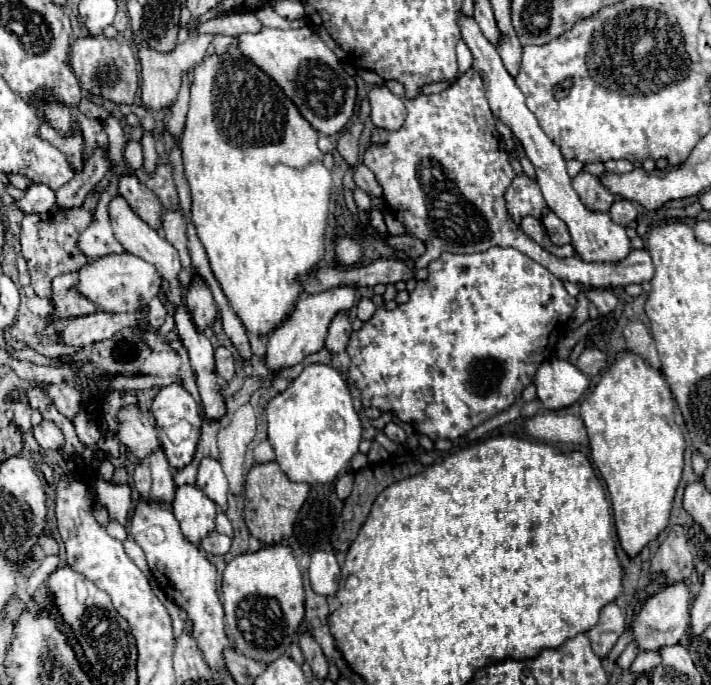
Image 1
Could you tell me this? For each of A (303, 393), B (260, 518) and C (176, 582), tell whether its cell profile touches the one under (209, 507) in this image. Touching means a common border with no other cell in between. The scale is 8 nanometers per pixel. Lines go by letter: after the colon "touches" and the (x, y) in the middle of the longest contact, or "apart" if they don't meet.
A: apart
B: apart
C: touches (181, 527)

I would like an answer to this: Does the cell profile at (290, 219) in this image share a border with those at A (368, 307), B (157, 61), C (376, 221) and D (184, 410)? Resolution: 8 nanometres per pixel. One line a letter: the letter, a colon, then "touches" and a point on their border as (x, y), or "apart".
A: apart
B: touches (201, 61)
C: apart
D: apart

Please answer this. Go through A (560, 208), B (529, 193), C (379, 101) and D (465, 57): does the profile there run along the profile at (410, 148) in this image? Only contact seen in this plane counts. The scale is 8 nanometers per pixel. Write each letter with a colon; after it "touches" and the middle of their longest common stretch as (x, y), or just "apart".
A: touches (485, 93)
B: touches (505, 202)
C: touches (403, 104)
D: touches (465, 71)

